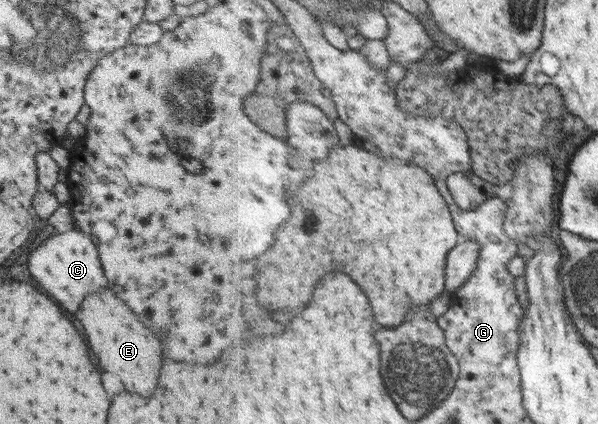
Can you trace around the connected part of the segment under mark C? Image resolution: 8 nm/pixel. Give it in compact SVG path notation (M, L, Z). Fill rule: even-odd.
M72 228L49 235L47 240L41 242L41 246L29 252L27 268L39 286L69 312L79 308L85 295L99 292L108 284L98 259L97 246L84 232Z

